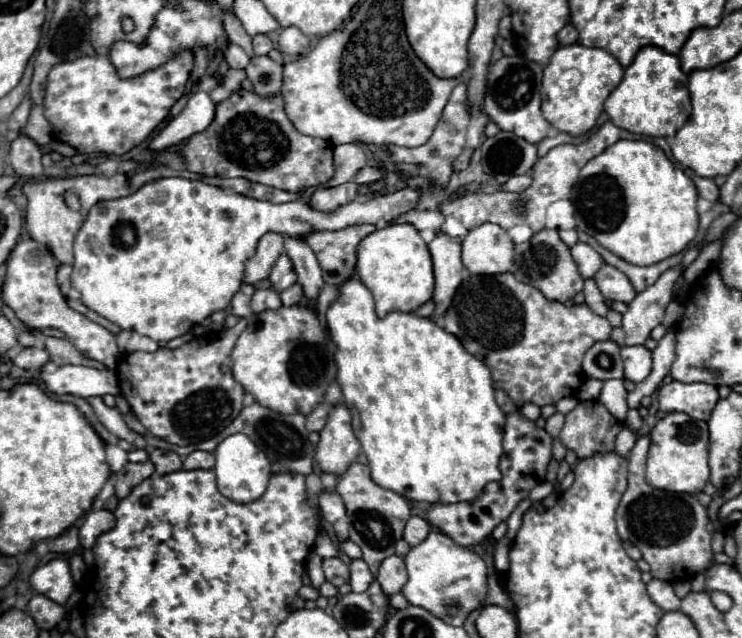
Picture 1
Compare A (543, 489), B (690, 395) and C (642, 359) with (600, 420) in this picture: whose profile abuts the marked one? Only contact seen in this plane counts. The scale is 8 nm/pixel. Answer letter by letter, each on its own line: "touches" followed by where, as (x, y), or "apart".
A: apart
B: apart
C: apart

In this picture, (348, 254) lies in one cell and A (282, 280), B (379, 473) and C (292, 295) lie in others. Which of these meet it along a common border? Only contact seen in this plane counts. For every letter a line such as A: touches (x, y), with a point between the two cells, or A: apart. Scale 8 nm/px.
A: apart
B: touches (346, 281)
C: apart

